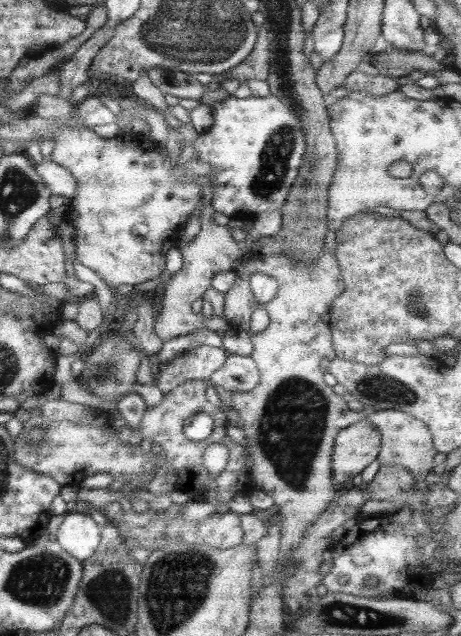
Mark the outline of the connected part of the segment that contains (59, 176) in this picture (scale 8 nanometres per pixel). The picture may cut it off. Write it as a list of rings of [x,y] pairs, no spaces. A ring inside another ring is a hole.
[[[44,158],[41,163],[34,165],[36,175],[41,179],[41,182],[50,191],[50,195],[60,195],[69,202],[75,193],[75,179],[73,175],[52,163],[48,158]]]

